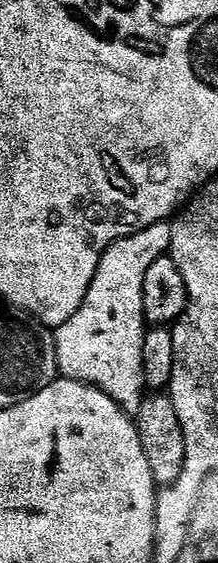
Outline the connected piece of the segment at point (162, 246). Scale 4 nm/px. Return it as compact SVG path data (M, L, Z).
M159 221L108 246L100 256L84 302L54 333L54 365L55 368L60 368L59 376L101 389L129 415L135 414L146 396L142 367L142 347L146 332L142 279L146 277L150 263L171 250L171 234L171 224Z

